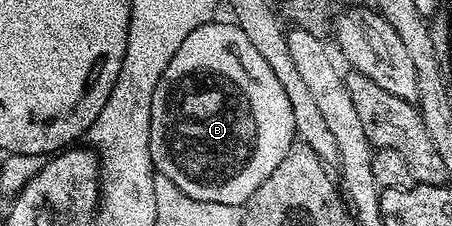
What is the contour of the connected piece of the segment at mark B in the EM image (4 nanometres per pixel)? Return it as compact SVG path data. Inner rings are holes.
M222 19L189 31L177 55L169 59L157 91L153 91L149 151L156 170L193 199L242 207L249 195L277 171L277 163L285 159L296 141L293 107L289 107L285 87L277 83L269 63L249 43L249 35L234 23L226 25Z

